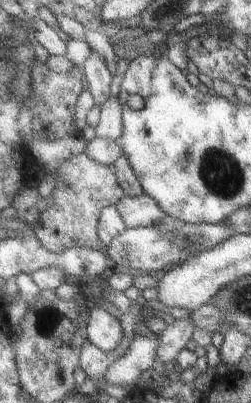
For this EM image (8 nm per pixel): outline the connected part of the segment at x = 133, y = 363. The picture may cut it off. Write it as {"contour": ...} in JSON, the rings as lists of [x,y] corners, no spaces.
{"contour":[[[135,334],[125,354],[118,360],[110,362],[109,368],[103,375],[105,382],[114,386],[134,384],[140,372],[151,368],[155,360],[159,334],[155,335],[152,339],[152,336]]]}

